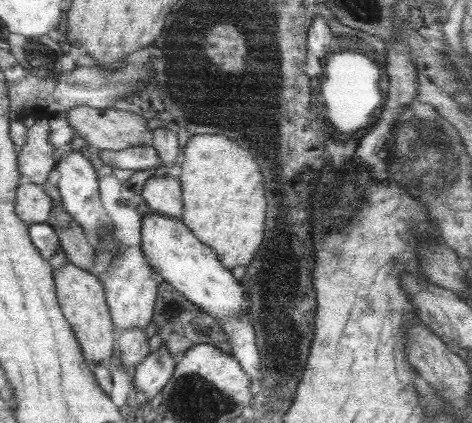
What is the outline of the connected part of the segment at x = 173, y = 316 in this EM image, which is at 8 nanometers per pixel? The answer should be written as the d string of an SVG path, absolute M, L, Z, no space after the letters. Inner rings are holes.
M165 281L157 284L156 289L157 297L155 297L151 322L155 325L155 333L159 335L161 345L173 357L173 361L181 360L187 349L195 344L209 344L225 353L230 352L227 339L225 339L225 335L223 335L223 331L221 331L221 327L215 319L203 314L201 310L191 305L191 302L187 302Z

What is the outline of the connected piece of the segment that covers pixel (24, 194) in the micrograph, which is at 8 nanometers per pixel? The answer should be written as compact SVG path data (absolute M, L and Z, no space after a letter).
M19 177L14 194L14 213L26 225L43 223L52 207L52 200L42 189L42 185L31 184L27 179Z

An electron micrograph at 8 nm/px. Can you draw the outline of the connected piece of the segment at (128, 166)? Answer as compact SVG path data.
M135 145L118 151L99 150L97 161L115 168L123 170L145 170L153 168L160 158L153 150L152 146Z

